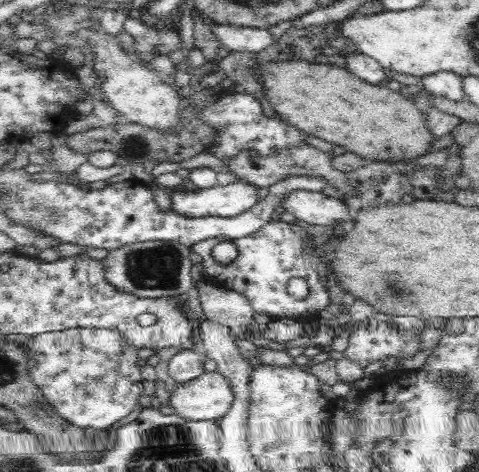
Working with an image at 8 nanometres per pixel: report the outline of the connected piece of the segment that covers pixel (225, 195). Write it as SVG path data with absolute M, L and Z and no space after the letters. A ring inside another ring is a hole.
M223 181L208 190L169 194L174 213L182 217L234 217L258 202L258 189L248 183Z

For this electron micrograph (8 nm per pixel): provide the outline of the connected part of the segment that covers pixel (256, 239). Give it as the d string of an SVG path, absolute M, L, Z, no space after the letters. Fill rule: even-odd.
M275 219L264 224L250 236L233 239L238 256L230 264L222 265L212 258L212 248L224 239L201 240L189 250L202 256L204 280L208 284L244 295L250 301L254 313L268 315L272 320L289 318L306 323L320 320L319 312L329 304L329 292L322 285L314 269L315 265L311 258L314 248L307 242L309 238L310 234L305 228ZM290 278L302 278L308 282L310 286L308 298L296 300L286 292L286 282Z

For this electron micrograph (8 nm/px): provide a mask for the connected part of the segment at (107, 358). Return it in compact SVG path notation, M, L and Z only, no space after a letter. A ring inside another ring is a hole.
M72 328L62 332L48 332L34 335L22 344L30 355L29 373L34 384L41 389L43 397L52 405L58 416L78 429L94 428L108 430L127 417L136 406L142 394L139 357L135 346L128 344L116 330L106 328Z

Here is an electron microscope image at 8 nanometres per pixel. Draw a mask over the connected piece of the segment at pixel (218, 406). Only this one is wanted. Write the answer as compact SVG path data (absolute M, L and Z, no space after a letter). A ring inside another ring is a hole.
M217 370L205 372L187 383L177 383L169 406L185 420L215 421L231 408L233 392L228 379Z

